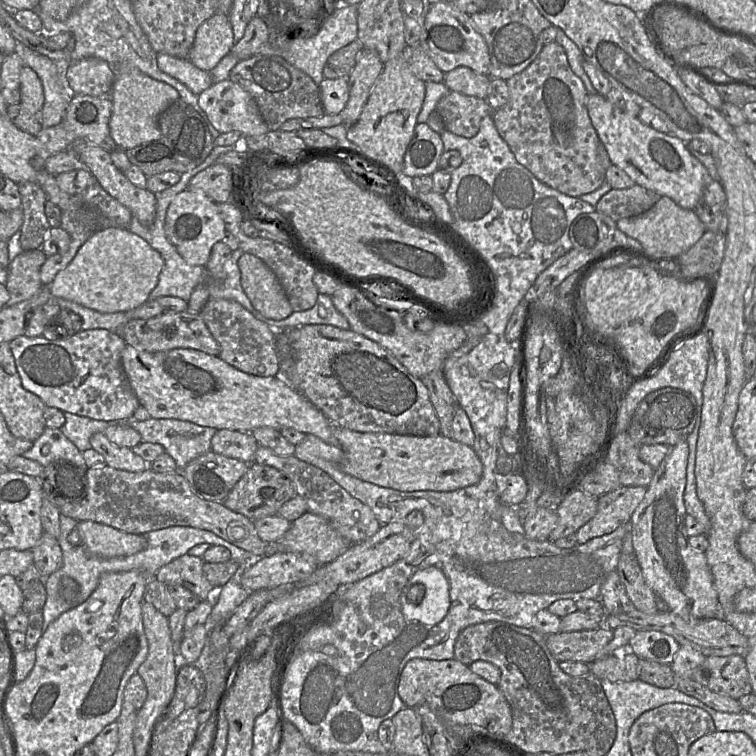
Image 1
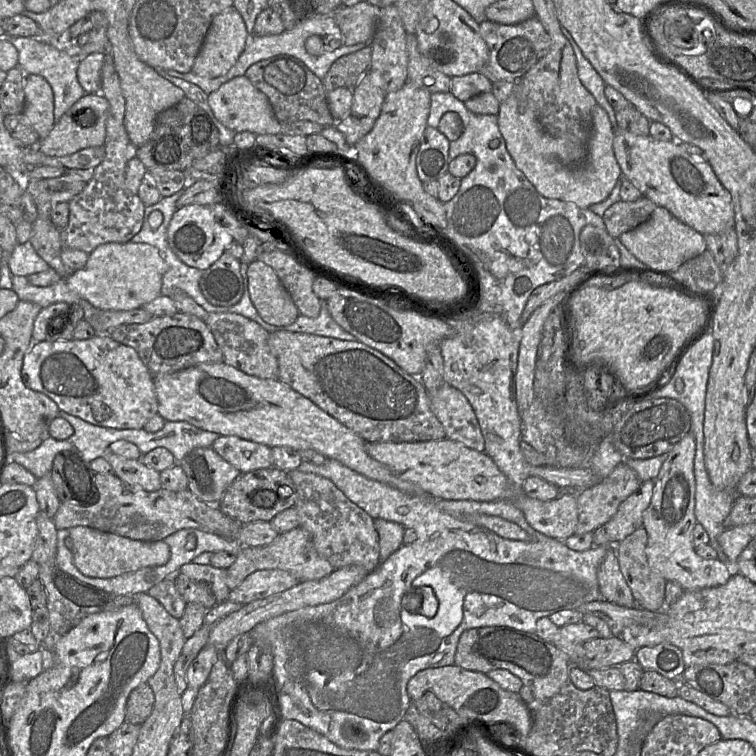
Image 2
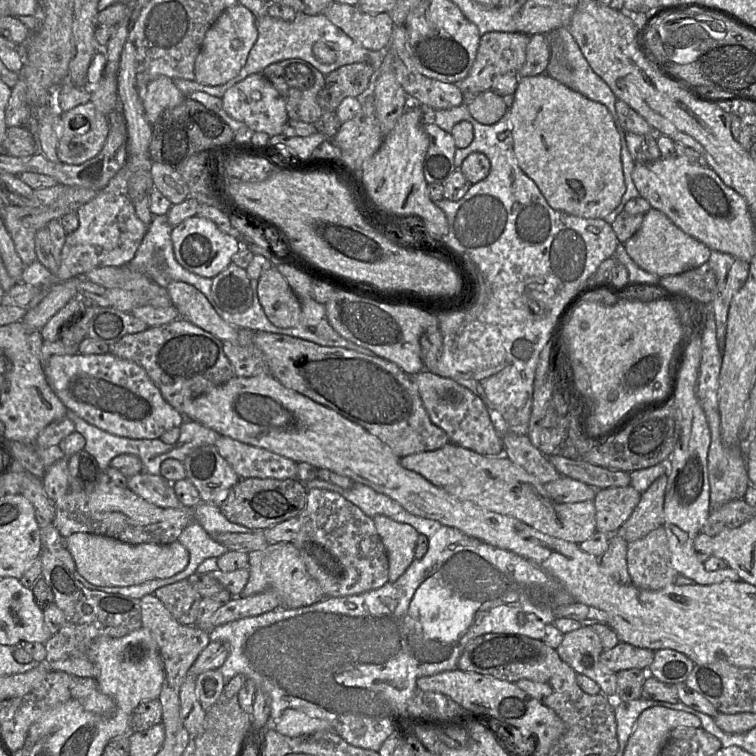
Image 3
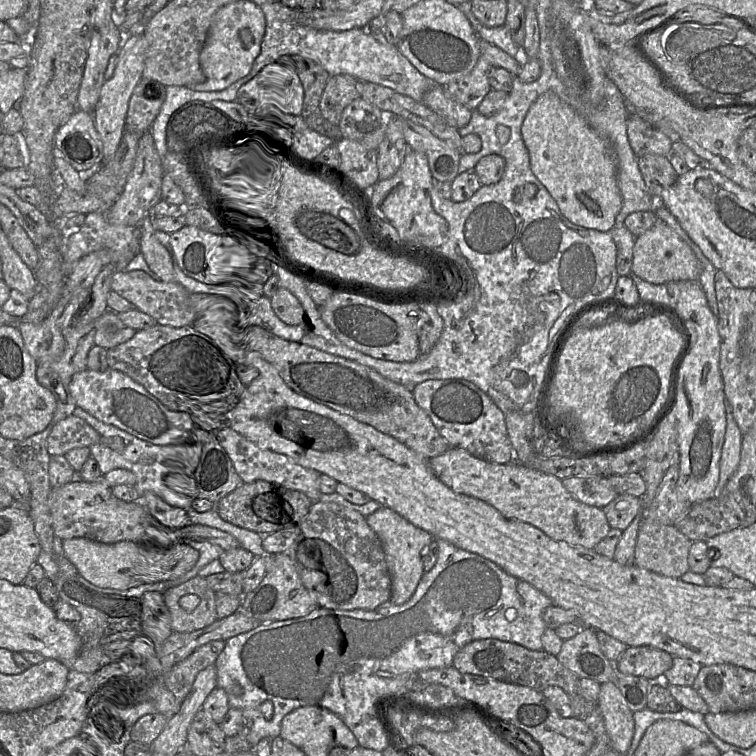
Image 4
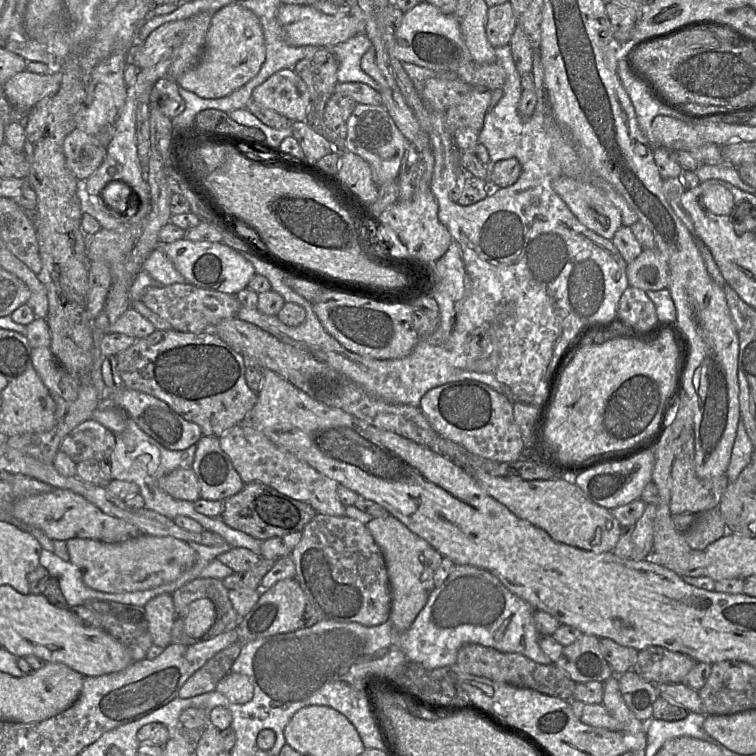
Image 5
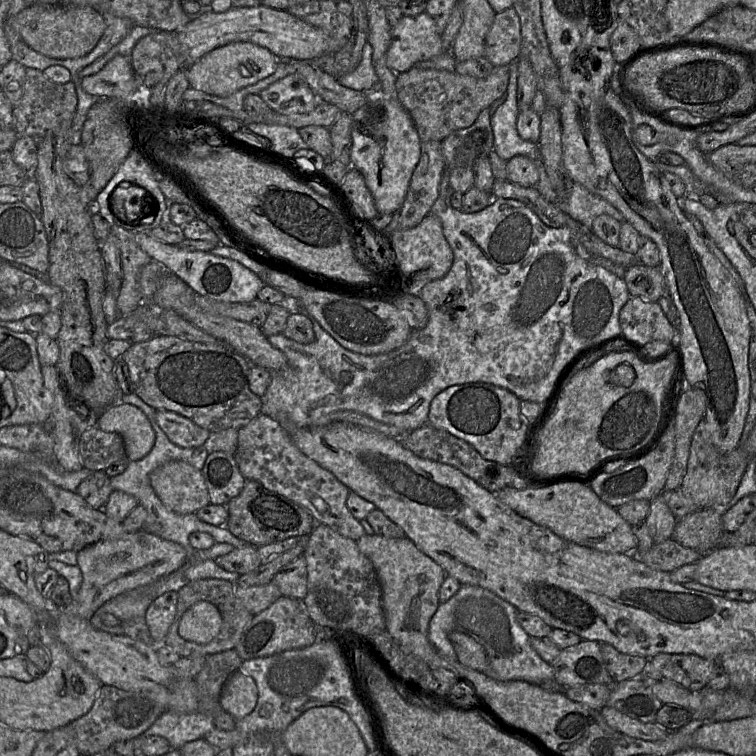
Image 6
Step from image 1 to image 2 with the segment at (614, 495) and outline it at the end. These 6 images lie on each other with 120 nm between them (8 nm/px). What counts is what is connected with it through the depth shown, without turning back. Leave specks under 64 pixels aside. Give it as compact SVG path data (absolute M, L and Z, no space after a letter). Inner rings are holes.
M645 481L638 491L627 497L618 507L615 515L605 524L595 529L594 546L617 545L628 535L642 527L642 516L651 502L653 481Z

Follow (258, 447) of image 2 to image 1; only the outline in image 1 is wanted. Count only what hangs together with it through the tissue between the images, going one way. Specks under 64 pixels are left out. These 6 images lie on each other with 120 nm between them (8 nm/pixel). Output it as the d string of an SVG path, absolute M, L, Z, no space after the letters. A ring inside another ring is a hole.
M217 430L211 439L211 451L241 460L248 465L255 463L257 448L258 443L251 433L236 430Z

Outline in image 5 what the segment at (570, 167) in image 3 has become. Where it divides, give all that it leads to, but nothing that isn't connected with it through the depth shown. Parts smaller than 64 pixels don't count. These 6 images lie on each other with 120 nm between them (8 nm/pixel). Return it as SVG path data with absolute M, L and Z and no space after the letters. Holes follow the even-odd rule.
M561 176L553 182L553 189L580 223L600 236L612 240L622 226L620 210L594 185Z

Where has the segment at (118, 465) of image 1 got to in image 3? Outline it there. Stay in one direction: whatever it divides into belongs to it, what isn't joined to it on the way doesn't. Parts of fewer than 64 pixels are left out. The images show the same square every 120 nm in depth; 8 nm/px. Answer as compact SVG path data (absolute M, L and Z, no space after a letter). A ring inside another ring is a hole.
M140 472L127 478L128 488L147 502L162 508L178 508L181 505L172 483L161 475Z

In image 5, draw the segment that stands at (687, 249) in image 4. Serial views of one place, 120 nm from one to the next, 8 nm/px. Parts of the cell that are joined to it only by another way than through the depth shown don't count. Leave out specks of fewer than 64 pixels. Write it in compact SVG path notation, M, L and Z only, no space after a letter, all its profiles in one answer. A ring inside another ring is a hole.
M643 249L632 262L627 263L629 286L644 291L657 291L669 287L669 269L665 257L658 249Z

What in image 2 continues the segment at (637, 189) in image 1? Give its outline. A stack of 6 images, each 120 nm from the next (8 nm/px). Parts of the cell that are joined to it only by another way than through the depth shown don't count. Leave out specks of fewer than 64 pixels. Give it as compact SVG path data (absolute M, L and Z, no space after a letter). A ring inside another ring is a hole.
M645 196L633 202L620 200L605 211L602 219L608 234L613 238L619 238L621 234L646 222L656 207Z

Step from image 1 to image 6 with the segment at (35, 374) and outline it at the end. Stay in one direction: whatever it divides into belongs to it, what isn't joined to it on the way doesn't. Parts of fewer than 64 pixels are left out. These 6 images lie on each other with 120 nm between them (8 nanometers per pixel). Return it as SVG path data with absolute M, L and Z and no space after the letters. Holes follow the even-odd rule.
M156 409L155 421L168 439L183 448L204 445L211 432L173 411Z

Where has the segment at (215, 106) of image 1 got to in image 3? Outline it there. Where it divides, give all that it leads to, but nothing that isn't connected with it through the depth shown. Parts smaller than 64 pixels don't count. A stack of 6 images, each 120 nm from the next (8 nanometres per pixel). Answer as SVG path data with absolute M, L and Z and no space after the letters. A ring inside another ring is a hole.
M262 73L252 74L229 88L222 97L222 103L232 118L255 132L265 132L271 137L282 134L289 119L284 98Z

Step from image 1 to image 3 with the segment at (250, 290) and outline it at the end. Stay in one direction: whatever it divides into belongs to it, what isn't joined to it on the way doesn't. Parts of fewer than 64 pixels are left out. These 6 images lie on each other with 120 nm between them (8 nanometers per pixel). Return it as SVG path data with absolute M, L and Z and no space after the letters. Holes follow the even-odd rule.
M272 267L264 271L257 284L258 298L268 320L279 328L291 328L301 320L301 302L294 294L283 275Z

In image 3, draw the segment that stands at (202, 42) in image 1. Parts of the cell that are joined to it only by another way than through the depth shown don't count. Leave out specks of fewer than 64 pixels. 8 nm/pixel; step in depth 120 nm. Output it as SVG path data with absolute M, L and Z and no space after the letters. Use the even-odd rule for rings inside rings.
M237 3L224 10L205 34L195 61L195 80L202 85L219 86L236 77L257 38L257 19L248 8Z

